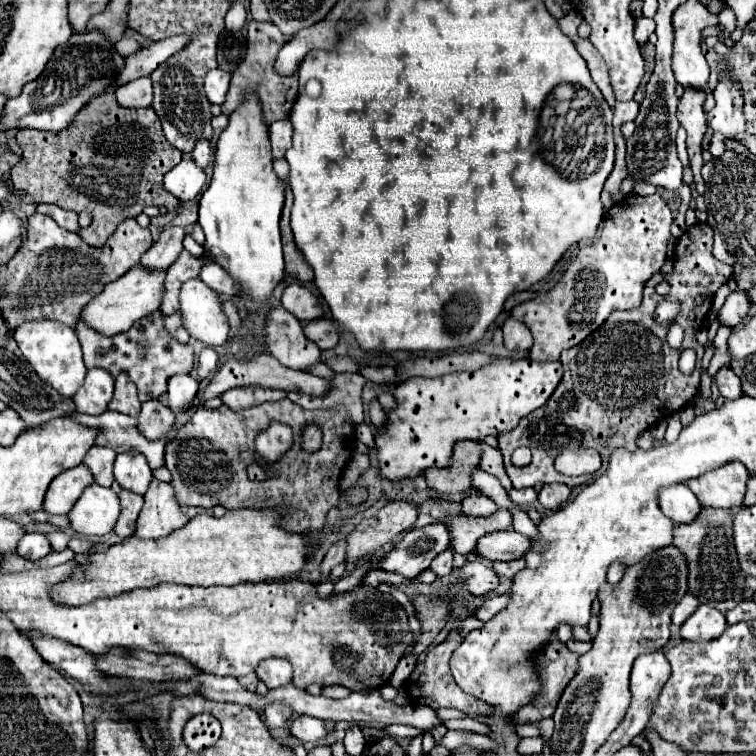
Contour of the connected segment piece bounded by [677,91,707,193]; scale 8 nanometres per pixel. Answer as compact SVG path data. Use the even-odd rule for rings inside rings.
M685 91L685 95L679 99L679 109L677 109L677 119L681 127L685 127L687 131L687 151L695 175L695 187L699 193L705 191L705 183L701 177L701 167L703 167L701 141L707 131L707 115L703 111L705 97L707 97L705 91Z

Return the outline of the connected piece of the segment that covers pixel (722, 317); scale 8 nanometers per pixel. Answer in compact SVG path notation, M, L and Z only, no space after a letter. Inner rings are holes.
M735 291L727 297L725 305L719 309L717 313L717 319L721 325L727 325L727 327L737 327L745 321L747 317L747 311L749 311L749 301L747 301L747 295L743 291Z

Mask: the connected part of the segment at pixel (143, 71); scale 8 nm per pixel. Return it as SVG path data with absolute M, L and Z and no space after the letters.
M173 35L163 41L151 43L145 49L139 49L133 55L125 57L125 67L121 69L121 75L117 77L117 87L125 85L129 81L135 81L139 77L151 75L161 63L165 63L171 55L181 51L185 47L187 39L183 35Z

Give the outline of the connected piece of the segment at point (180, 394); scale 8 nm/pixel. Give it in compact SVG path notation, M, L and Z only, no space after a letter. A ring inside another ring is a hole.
M189 373L185 375L173 375L169 379L169 391L167 391L167 399L169 399L169 409L179 415L187 409L187 405L193 401L193 397L199 391L199 381L195 377L191 377Z

